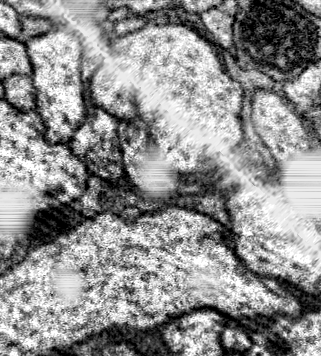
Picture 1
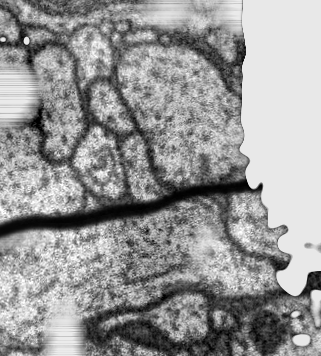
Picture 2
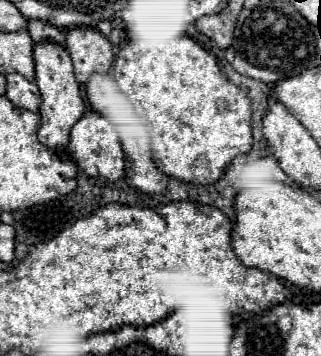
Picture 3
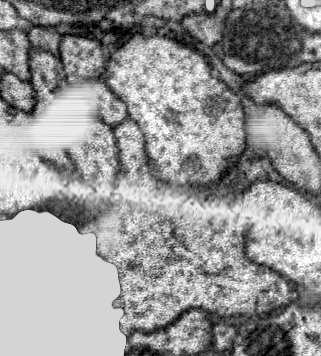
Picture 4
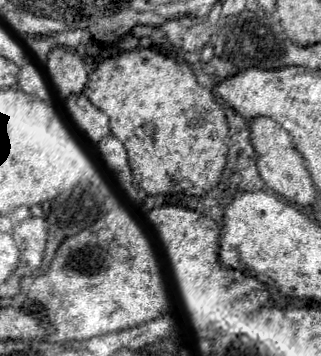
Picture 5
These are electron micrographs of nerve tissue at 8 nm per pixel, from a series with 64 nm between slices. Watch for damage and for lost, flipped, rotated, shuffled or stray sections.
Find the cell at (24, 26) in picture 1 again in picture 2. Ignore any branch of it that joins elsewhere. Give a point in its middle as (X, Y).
(35, 38)

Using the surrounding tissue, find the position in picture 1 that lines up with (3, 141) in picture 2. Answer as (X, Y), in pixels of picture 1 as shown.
(4, 129)

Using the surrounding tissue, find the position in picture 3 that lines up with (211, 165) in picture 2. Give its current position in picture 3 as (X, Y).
(209, 154)

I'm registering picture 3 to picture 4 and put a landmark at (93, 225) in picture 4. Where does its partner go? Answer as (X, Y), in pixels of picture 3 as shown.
(85, 224)

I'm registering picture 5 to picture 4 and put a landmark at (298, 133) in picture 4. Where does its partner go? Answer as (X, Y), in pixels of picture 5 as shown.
(286, 140)

